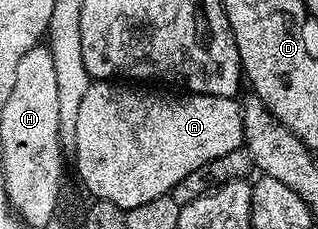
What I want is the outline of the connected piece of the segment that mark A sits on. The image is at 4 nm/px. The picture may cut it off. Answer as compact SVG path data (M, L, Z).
M92 81L86 89L86 97L82 97L82 105L78 109L78 125L76 126L76 171L80 174L80 179L84 182L84 187L89 191L92 199L102 201L114 201L125 211L131 213L135 207L146 205L146 201L154 201L154 197L165 197L194 169L202 169L210 161L218 157L226 157L226 153L234 153L241 150L244 141L244 112L241 104L236 99L226 97L214 97L213 95L194 95L191 93L172 93L176 95L163 95L160 89L145 89L140 85L121 85L116 81Z

